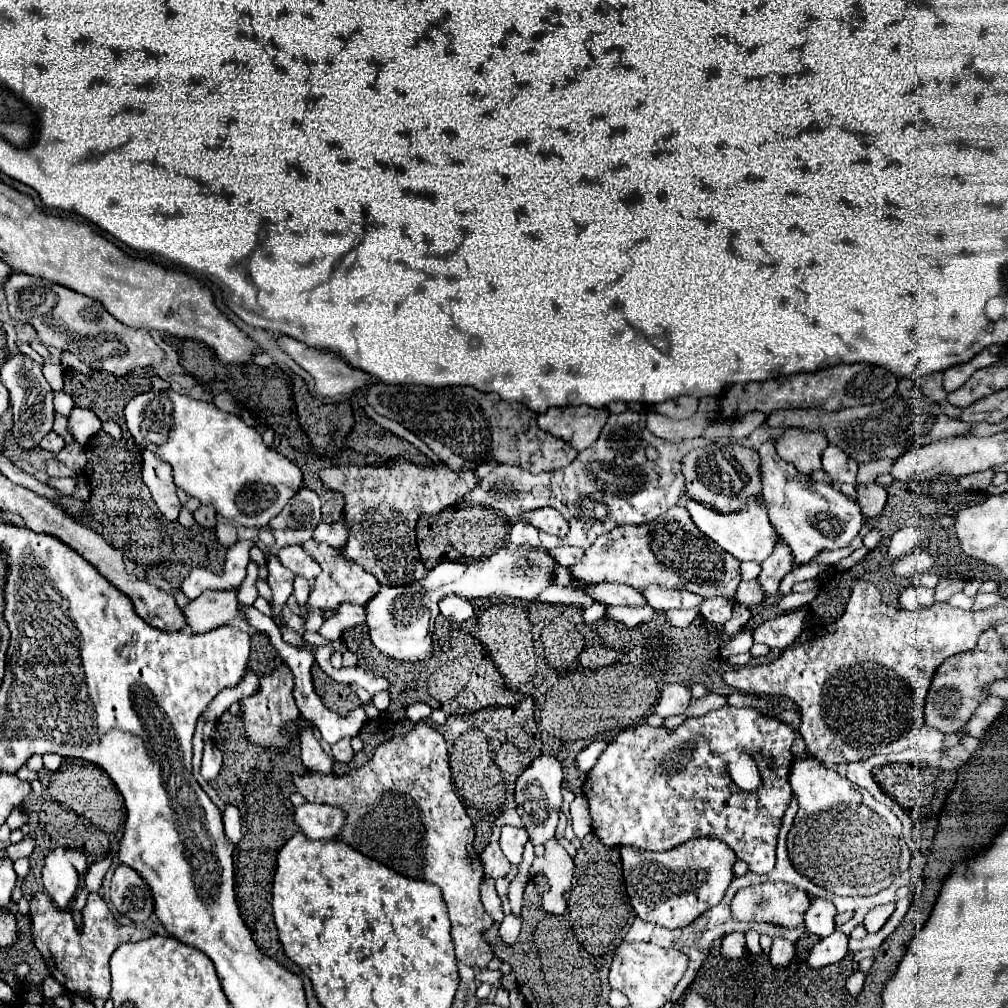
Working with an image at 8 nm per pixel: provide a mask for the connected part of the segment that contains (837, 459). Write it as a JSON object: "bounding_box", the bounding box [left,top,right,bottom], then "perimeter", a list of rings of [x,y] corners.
{"bounding_box":[822,447,858,485],"perimeter":[[[826,447],[822,453],[822,469],[834,479],[834,485],[856,483],[858,463],[852,463],[838,447]]]}

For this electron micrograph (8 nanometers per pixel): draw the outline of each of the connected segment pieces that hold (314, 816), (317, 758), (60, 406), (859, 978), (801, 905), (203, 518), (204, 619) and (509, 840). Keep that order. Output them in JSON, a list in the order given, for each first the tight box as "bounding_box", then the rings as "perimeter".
[{"bounding_box":[294,803,344,841],"perimeter":[[[304,803],[294,809],[294,823],[306,835],[306,839],[330,841],[344,823],[344,813],[338,807]]]},{"bounding_box":[302,727,334,775],"perimeter":[[[310,727],[302,731],[302,763],[308,771],[318,771],[318,773],[326,773],[326,775],[332,773],[332,767],[334,767],[332,757],[328,757],[322,751],[322,747]]]},{"bounding_box":[54,391,74,417],"perimeter":[[[56,391],[54,393],[54,409],[58,413],[62,413],[64,417],[68,417],[68,411],[72,411],[72,407],[74,407],[74,401],[72,401],[70,395],[66,395],[64,391]]]},{"bounding_box":[846,971,866,997],"perimeter":[[[860,971],[852,973],[852,975],[848,977],[848,981],[846,981],[846,991],[848,991],[852,997],[856,997],[856,995],[862,991],[862,987],[864,987],[864,979],[866,979],[866,973],[860,973]]]},{"bounding_box":[732,883,810,929],"perimeter":[[[760,883],[760,885],[750,885],[746,889],[740,889],[734,899],[732,899],[732,915],[738,919],[738,921],[766,921],[766,923],[774,923],[774,925],[782,925],[782,927],[788,927],[788,929],[794,929],[794,927],[800,927],[804,925],[804,911],[808,909],[808,903],[810,903],[810,897],[788,885],[788,883]]]},{"bounding_box":[194,505,216,527],"perimeter":[[[200,505],[196,511],[194,511],[194,519],[196,523],[200,523],[202,527],[214,527],[216,525],[216,511],[208,505]]]},{"bounding_box":[184,591,238,633],"perimeter":[[[204,591],[200,597],[190,601],[184,609],[184,621],[186,625],[198,633],[198,631],[208,631],[212,627],[222,627],[230,619],[238,617],[238,601],[236,601],[236,591]]]},{"bounding_box":[500,825,528,865],"perimeter":[[[504,825],[500,829],[500,847],[512,865],[518,865],[522,861],[522,851],[526,841],[528,841],[528,835],[526,831],[522,831],[522,827],[516,829],[512,825]]]}]

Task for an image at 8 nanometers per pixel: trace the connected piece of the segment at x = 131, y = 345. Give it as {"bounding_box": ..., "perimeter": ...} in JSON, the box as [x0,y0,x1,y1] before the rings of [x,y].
{"bounding_box":[4,273,164,375],"perimeter":[[[12,273],[4,285],[10,315],[30,323],[44,345],[74,353],[88,367],[110,375],[126,375],[134,367],[146,367],[164,359],[162,349],[152,341],[146,329],[132,329],[114,319],[100,301],[80,295],[68,287],[44,281],[40,277]]]}

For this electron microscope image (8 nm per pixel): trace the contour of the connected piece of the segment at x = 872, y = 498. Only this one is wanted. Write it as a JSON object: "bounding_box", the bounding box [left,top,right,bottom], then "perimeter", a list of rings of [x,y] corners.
{"bounding_box":[856,483,886,517],"perimeter":[[[878,483],[870,485],[856,485],[858,505],[866,517],[876,517],[882,513],[886,505],[886,491],[880,491]]]}

